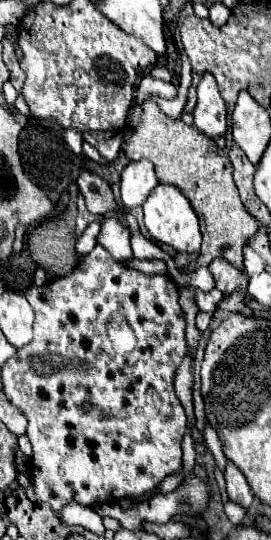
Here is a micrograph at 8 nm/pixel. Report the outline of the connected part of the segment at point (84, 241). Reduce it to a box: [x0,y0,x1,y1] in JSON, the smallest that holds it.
[76,220,100,256]

